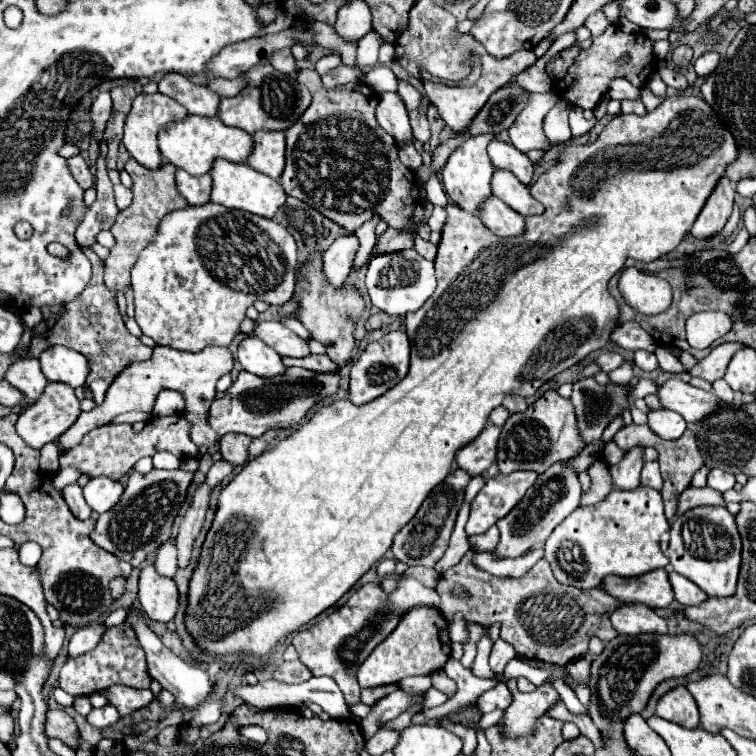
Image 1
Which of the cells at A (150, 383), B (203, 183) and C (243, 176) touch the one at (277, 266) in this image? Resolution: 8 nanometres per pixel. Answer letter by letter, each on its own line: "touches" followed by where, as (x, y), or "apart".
A: touches (192, 351)
B: touches (199, 205)
C: touches (241, 210)

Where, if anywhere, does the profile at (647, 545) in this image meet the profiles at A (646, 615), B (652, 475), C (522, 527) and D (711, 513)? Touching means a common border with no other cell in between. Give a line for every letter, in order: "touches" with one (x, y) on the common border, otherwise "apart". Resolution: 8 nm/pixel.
A: apart
B: touches (649, 487)
C: touches (560, 522)
D: touches (668, 558)

